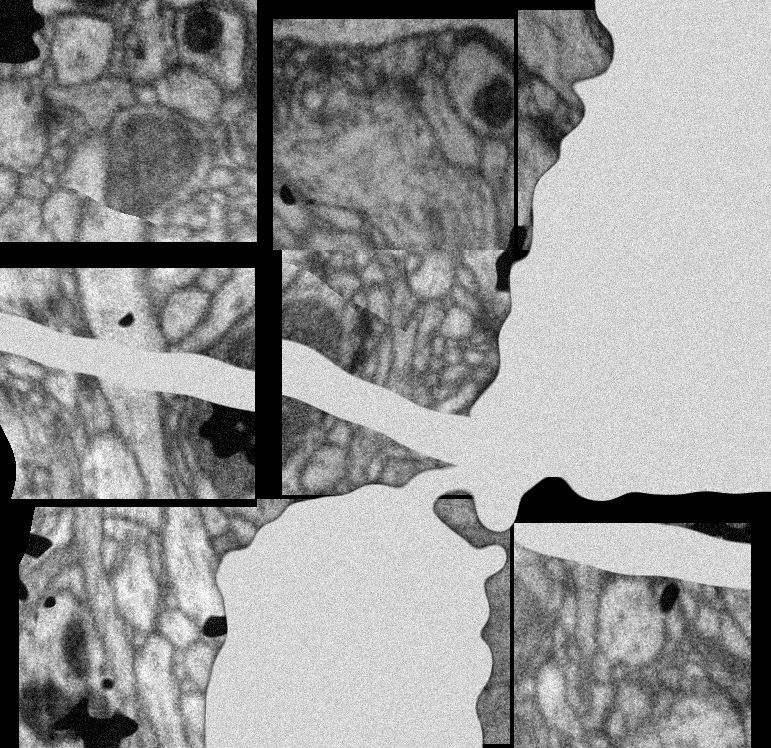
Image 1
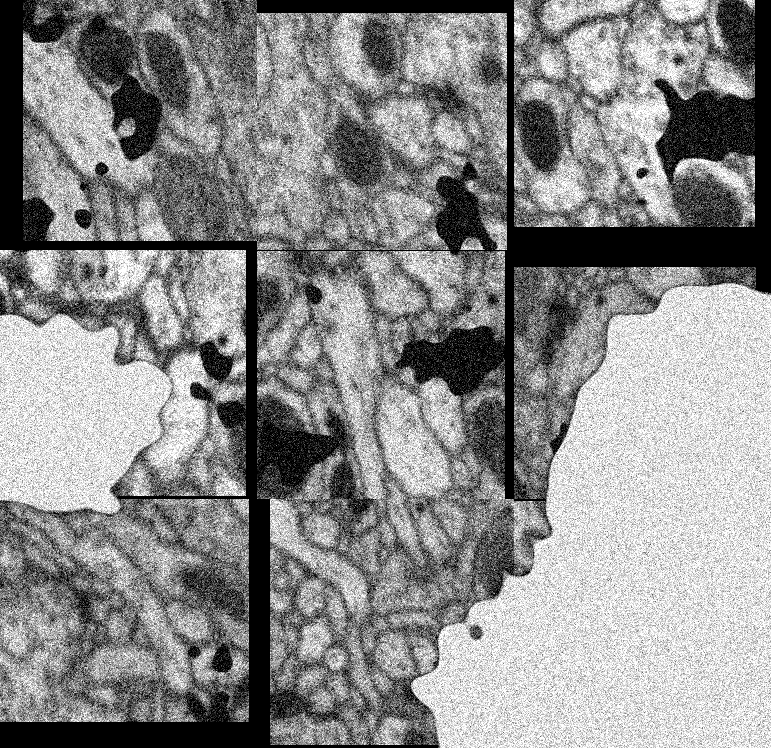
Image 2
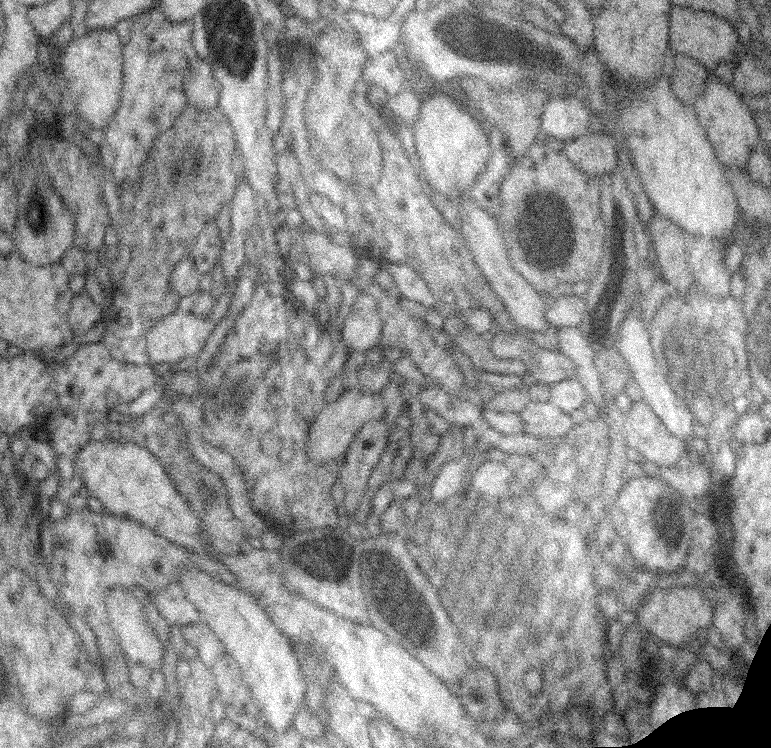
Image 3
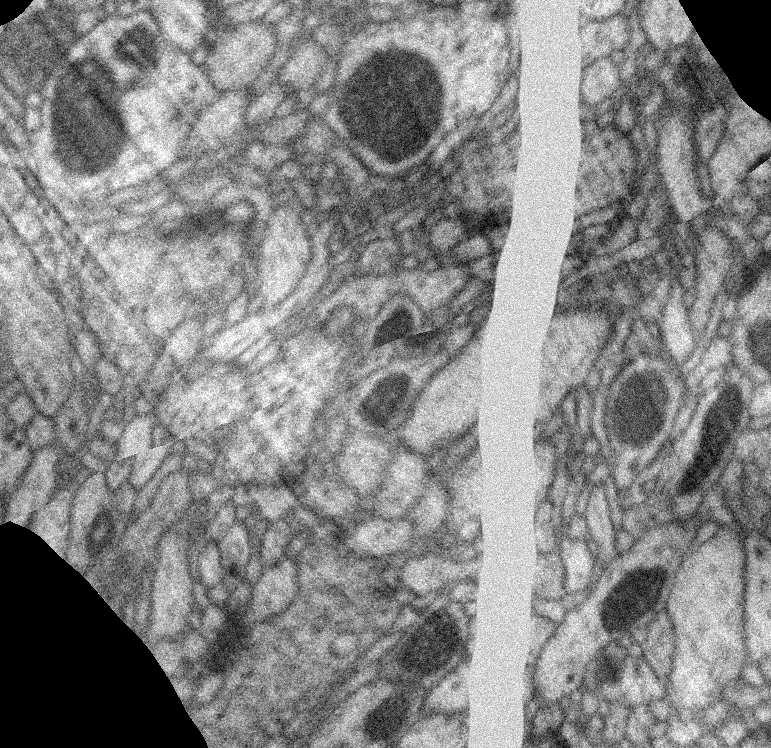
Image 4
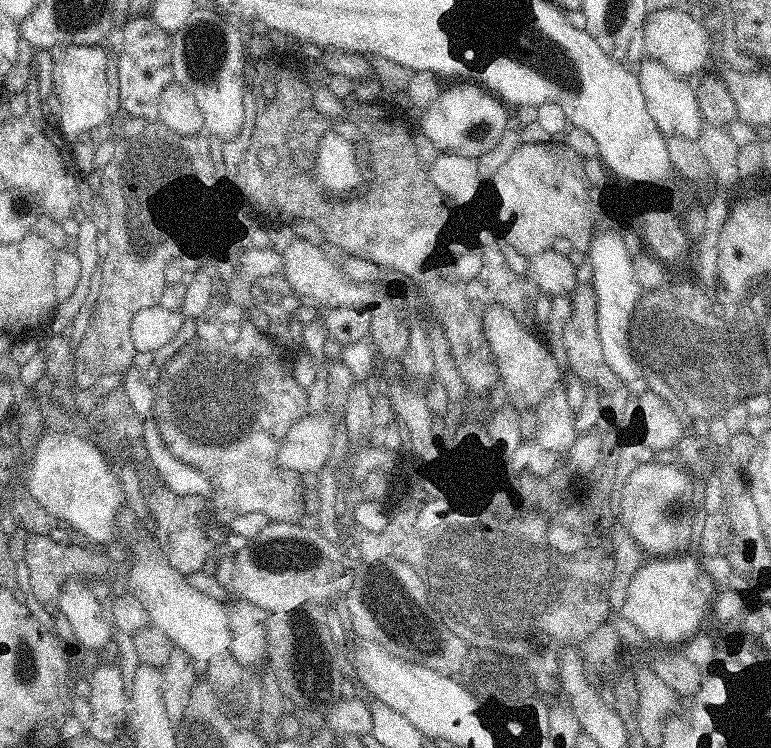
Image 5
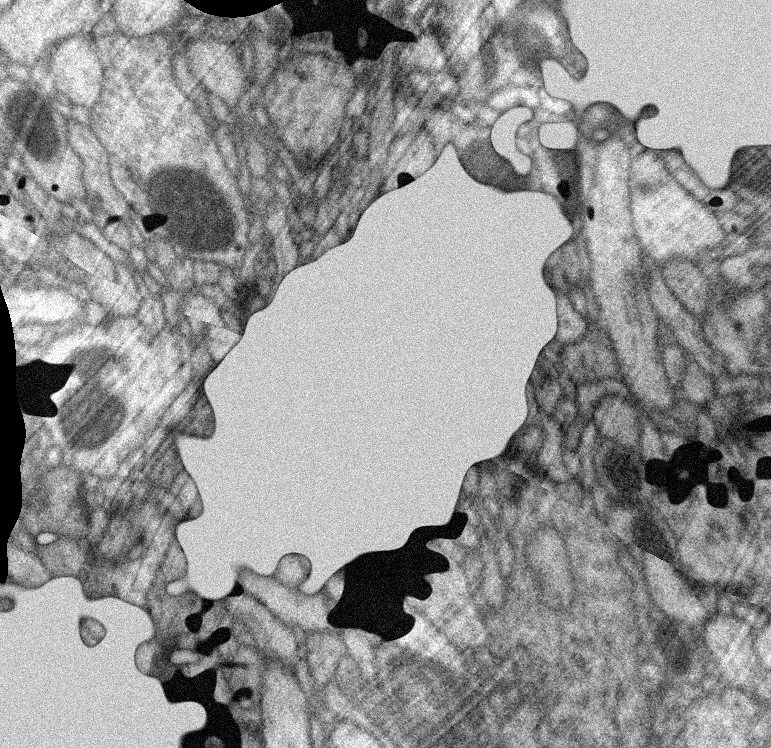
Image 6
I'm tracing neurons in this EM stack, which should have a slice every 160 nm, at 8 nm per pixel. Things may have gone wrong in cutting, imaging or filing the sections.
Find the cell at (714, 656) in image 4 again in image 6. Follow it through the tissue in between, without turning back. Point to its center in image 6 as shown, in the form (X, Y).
(675, 226)

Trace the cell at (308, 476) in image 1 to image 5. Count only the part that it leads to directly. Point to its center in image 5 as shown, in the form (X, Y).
(308, 445)

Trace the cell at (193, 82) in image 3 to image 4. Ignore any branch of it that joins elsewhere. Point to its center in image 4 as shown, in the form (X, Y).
(597, 81)

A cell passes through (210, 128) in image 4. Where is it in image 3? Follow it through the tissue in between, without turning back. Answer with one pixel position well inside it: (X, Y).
(84, 313)

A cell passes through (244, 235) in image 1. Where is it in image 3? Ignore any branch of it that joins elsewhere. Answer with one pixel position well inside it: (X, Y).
(264, 351)

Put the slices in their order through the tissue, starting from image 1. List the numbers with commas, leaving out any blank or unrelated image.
1, 5, 3, 2, 6, 4

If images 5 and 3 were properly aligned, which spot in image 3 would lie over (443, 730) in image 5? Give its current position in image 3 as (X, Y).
(447, 747)

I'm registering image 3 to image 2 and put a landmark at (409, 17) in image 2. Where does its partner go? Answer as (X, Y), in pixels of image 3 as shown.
(704, 512)

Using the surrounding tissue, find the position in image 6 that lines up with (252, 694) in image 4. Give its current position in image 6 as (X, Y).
(601, 669)

